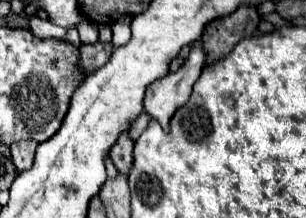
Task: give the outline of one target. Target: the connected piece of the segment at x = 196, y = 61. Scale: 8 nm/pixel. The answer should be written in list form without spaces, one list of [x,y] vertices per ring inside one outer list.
[[[194,41],[188,59],[176,73],[168,73],[166,77],[148,85],[144,109],[148,111],[148,115],[152,115],[152,119],[158,119],[166,131],[174,111],[188,101],[192,87],[198,81],[204,65],[206,65],[204,45],[202,41]]]

